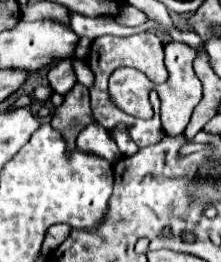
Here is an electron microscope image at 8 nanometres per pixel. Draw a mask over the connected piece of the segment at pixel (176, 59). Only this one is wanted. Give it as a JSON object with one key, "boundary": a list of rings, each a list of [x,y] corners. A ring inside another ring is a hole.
{"boundary":[[[170,41],[164,45],[164,51],[166,51],[166,69],[170,73],[170,77],[166,83],[156,87],[156,93],[162,101],[162,127],[164,127],[166,135],[180,135],[190,121],[192,109],[198,105],[198,101],[202,97],[202,85],[192,67],[192,63],[196,59],[196,49],[186,43]]]}

